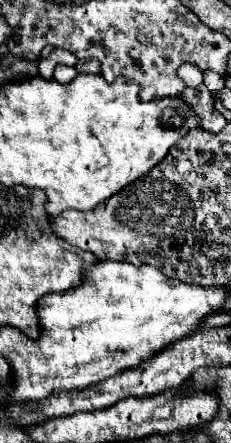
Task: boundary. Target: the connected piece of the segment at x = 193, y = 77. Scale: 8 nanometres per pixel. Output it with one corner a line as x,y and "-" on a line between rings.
180,65
178,69
178,77
188,85
188,87
198,87
202,83
202,71
196,65

